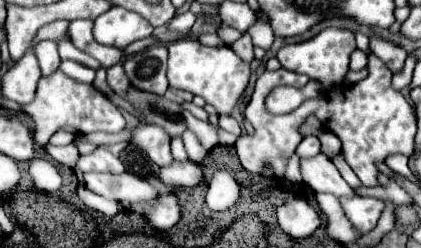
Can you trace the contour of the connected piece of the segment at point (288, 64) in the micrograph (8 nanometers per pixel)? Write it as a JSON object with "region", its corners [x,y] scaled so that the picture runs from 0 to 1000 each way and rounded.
{"region":[[[767,113],[753,145],[710,169],[710,177],[682,177],[658,210],[658,234],[677,282],[724,298],[739,323],[758,323],[772,355],[796,355],[819,331],[819,306],[829,290],[829,226],[843,202],[843,137],[824,113]]]}

